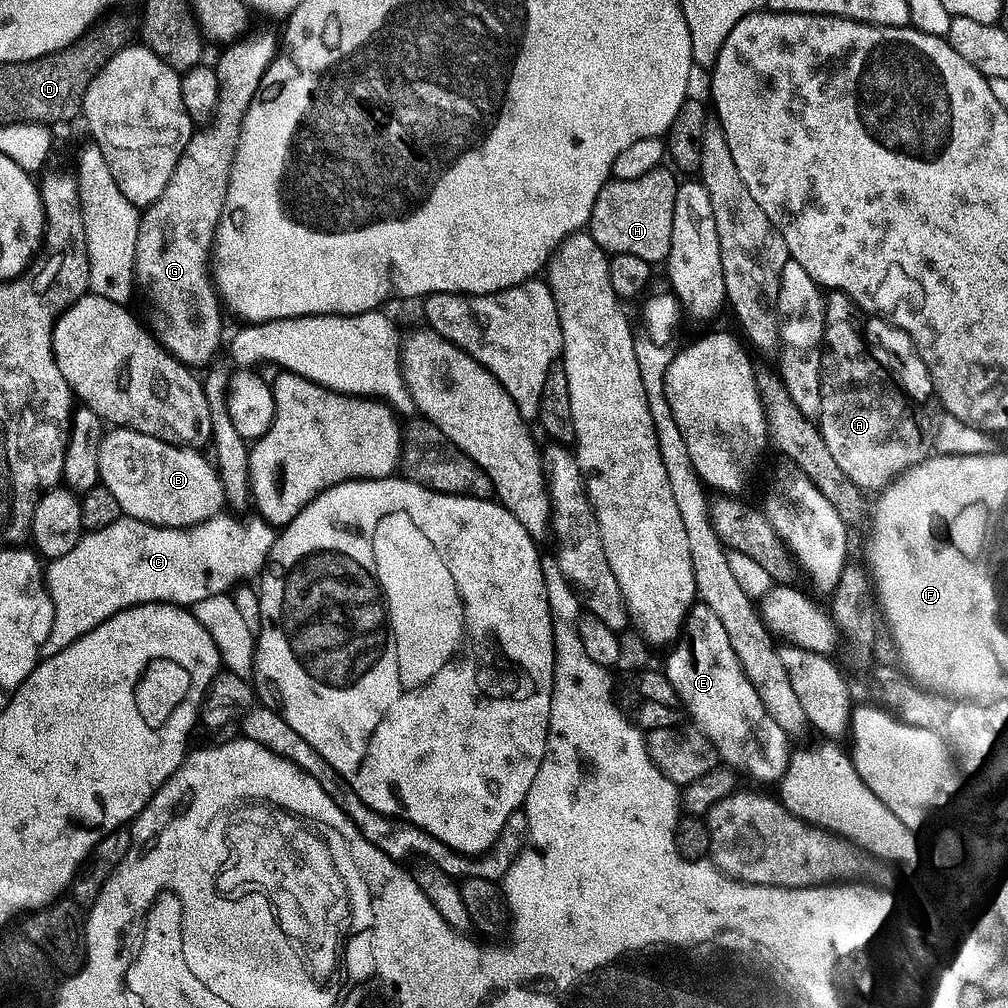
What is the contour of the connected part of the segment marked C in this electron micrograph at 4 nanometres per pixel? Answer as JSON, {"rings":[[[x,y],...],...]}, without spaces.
{"rings":[[[121,518],[109,528],[85,535],[70,554],[47,565],[46,583],[56,617],[52,633],[42,645],[43,655],[62,654],[74,641],[125,608],[143,604],[195,606],[211,596],[231,593],[231,588],[247,576],[255,577],[265,567],[269,545],[260,544],[259,534],[247,532],[239,519],[226,519],[192,528],[156,528]]]}

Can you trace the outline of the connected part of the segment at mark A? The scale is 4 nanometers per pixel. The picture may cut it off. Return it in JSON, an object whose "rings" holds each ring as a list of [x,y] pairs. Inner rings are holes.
{"rings":[[[842,346],[826,352],[822,356],[822,393],[818,404],[820,409],[818,427],[828,446],[830,456],[834,458],[837,468],[843,472],[847,481],[866,492],[879,491],[881,486],[887,480],[893,479],[898,472],[898,468],[893,465],[880,464],[884,458],[882,454],[886,452],[886,448],[880,446],[888,438],[892,426],[898,422],[896,418],[902,412],[902,400],[890,388],[893,381],[888,370],[875,357],[850,355],[849,350]]]}

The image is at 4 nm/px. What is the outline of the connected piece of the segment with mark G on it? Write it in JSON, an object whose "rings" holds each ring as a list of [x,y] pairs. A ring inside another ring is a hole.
{"rings":[[[254,32],[227,47],[220,61],[215,61],[214,67],[220,87],[216,116],[211,124],[201,127],[193,135],[190,146],[174,170],[174,178],[170,178],[170,186],[166,186],[162,198],[158,198],[158,202],[148,207],[140,221],[136,279],[148,287],[148,300],[153,308],[151,327],[158,333],[158,339],[163,347],[167,348],[181,364],[187,364],[196,370],[200,370],[203,364],[211,365],[220,352],[224,324],[220,321],[222,301],[210,279],[212,250],[216,242],[216,231],[220,229],[224,203],[228,201],[228,183],[232,180],[232,167],[236,161],[236,151],[240,145],[246,116],[250,114],[250,106],[254,106],[262,82],[278,55],[277,33],[275,36],[272,32]]]}

